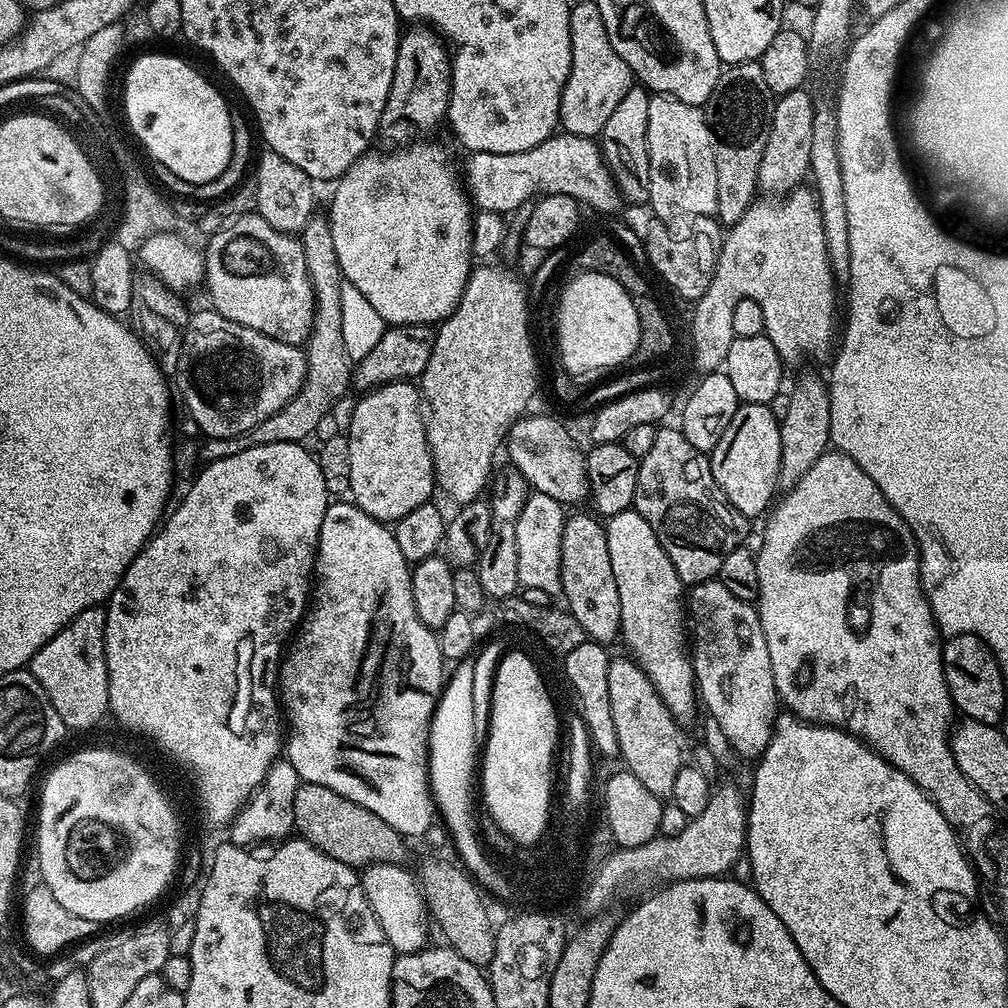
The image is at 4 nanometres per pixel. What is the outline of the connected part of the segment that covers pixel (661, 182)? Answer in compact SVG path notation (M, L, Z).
M656 94L650 102L648 119L648 157L650 158L650 178L648 179L648 204L651 215L671 228L677 234L689 231L688 224L699 216L715 217L718 206L718 170L714 166L717 141L714 129L704 115L703 107L687 104L673 96Z

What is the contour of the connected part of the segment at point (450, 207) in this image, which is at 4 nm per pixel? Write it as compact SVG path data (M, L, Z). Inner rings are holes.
M424 138L388 150L388 153L365 152L335 181L332 205L326 209L330 234L334 234L334 254L338 254L340 275L366 294L366 302L382 314L388 326L439 325L458 306L474 267L473 205L457 169L455 172L448 161L447 150L430 141Z

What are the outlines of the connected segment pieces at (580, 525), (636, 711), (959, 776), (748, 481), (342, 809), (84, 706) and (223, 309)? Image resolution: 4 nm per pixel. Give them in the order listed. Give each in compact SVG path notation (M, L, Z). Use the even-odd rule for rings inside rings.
M569 515L565 519L562 530L560 589L562 600L565 600L563 603L582 626L587 639L608 646L612 639L620 636L622 606L618 602L618 582L614 582L614 570L610 566L605 525L599 519L589 516Z
M609 659L608 677L610 710L614 714L614 730L618 730L619 759L624 760L623 767L632 772L650 794L671 797L674 778L678 778L678 770L686 760L686 752L680 749L681 725L672 717L658 690L635 660Z
M829 450L822 454L802 474L802 478L793 488L783 493L784 501L767 513L764 524L764 541L760 548L755 549L756 569L758 570L758 611L762 634L766 638L766 650L770 650L770 670L774 670L774 686L781 705L784 704L789 713L797 720L807 720L810 724L823 724L833 728L843 728L854 736L859 736L868 747L873 748L884 760L888 760L895 768L902 770L930 799L938 806L938 810L946 818L946 822L962 834L962 847L969 859L974 859L974 852L982 856L984 846L988 848L988 826L992 826L998 818L998 813L991 802L983 796L970 781L964 777L962 770L952 757L950 743L950 729L953 727L954 705L952 696L946 686L944 677L944 649L942 647L942 633L936 626L936 619L930 610L926 594L920 585L920 548L916 545L914 534L910 526L886 502L882 490L850 458L839 450Z
M741 403L734 418L730 418L730 426L726 426L726 434L718 438L718 446L714 446L710 459L714 482L718 482L728 501L743 516L763 517L773 503L772 495L778 492L780 422L774 418L771 407L767 404Z
M301 783L298 794L294 794L294 822L299 839L351 868L363 870L370 864L405 863L407 843L394 826L382 822L366 806L350 802L350 798L342 798L342 794L334 794L326 786Z
M97 606L82 610L66 627L38 654L34 654L30 671L39 682L42 690L50 698L58 718L62 718L65 729L92 728L105 715L109 715L108 706L108 667L104 653L104 635L106 634L106 611Z
M251 214L236 217L220 232L209 235L206 242L206 289L214 311L230 322L258 330L278 342L303 345L312 329L316 299L306 270L306 254L299 239L287 232L274 230L274 226L270 226L270 222L259 214Z

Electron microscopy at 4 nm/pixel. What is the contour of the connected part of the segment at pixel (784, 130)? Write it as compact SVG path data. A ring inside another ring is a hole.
M799 88L779 97L772 106L770 138L762 150L756 183L764 194L787 194L805 183L810 172L810 133L814 130L812 92Z

